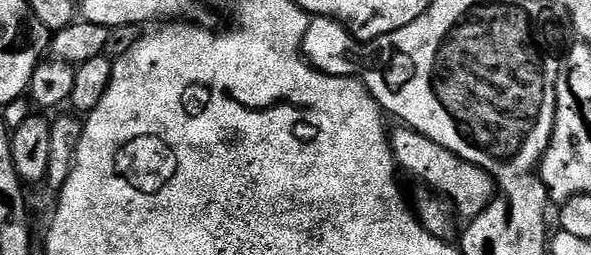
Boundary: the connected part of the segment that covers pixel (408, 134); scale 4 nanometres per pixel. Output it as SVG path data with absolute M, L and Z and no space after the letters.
M398 126L398 129L389 133L390 148L394 151L394 162L399 169L402 168L414 180L419 180L423 184L422 188L437 194L442 200L447 201L449 206L459 217L463 216L463 221L475 220L484 209L493 202L496 195L496 185L494 179L484 170L480 170L475 164L469 164L467 160L462 160L452 150L432 142L424 134L414 131L413 128Z

